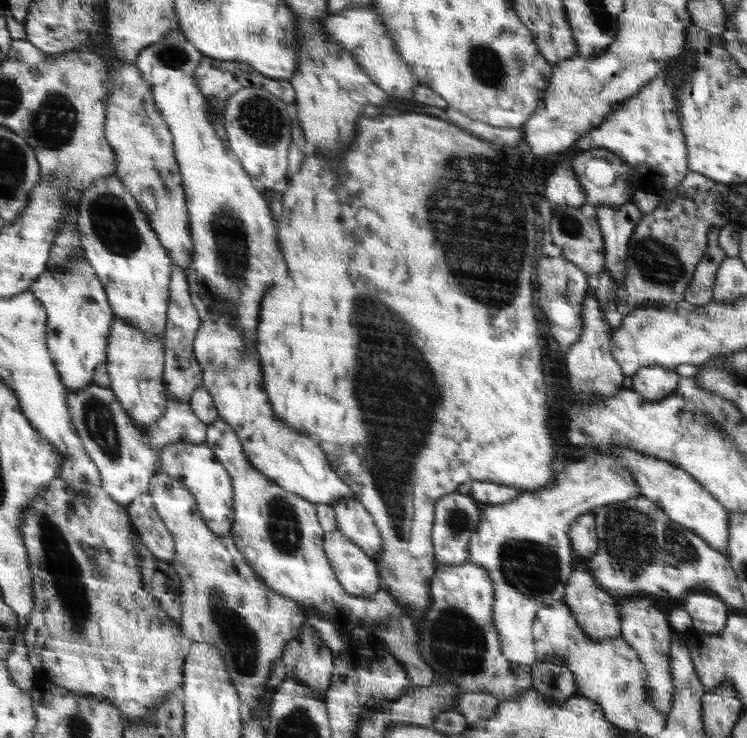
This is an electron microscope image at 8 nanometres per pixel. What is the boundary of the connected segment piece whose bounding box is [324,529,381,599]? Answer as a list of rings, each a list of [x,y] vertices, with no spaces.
[[[336,529],[325,532],[324,545],[333,572],[347,593],[368,599],[381,590],[380,570],[358,544]]]

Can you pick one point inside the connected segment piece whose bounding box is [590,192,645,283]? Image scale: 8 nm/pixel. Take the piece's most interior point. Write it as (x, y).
(617, 225)

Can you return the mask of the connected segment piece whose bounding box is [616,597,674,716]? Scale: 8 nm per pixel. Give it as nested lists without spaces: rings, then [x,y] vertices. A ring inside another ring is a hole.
[[[626,598],[622,601],[616,601],[618,612],[621,613],[621,636],[626,639],[638,651],[641,656],[642,664],[646,668],[646,699],[649,704],[654,704],[657,708],[668,716],[673,707],[674,696],[674,676],[670,672],[669,656],[670,656],[670,626],[668,626],[668,618],[662,610],[658,610],[650,600],[646,598]]]

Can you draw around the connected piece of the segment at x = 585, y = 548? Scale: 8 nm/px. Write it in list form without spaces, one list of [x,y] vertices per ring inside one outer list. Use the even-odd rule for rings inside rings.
[[[588,511],[578,516],[569,531],[569,544],[573,547],[572,553],[580,558],[592,558],[597,554],[598,535],[594,512]]]

